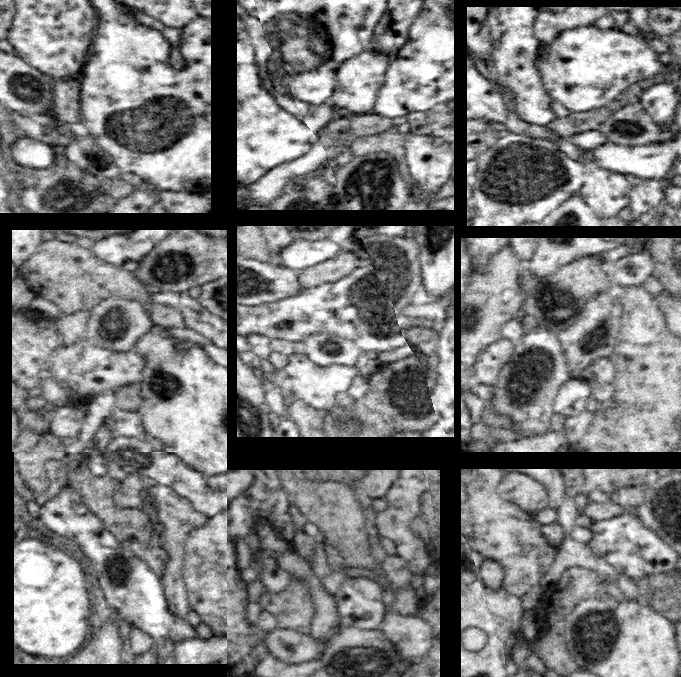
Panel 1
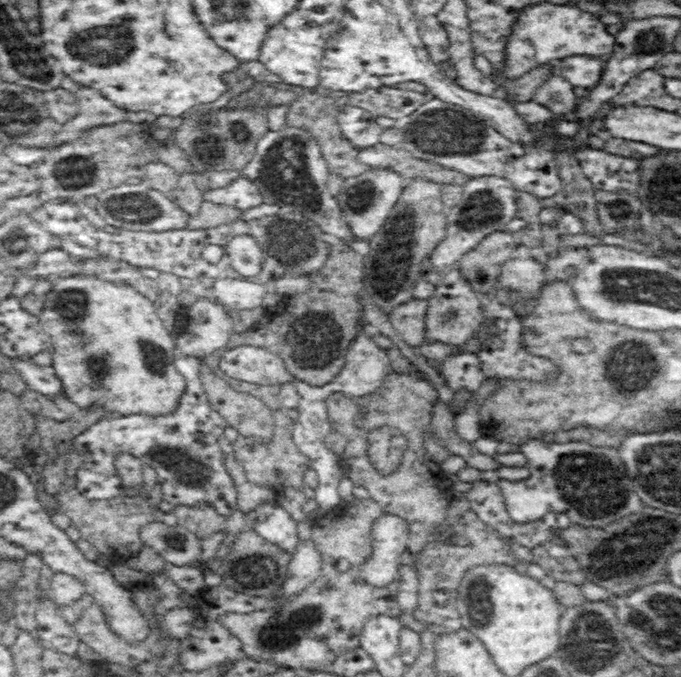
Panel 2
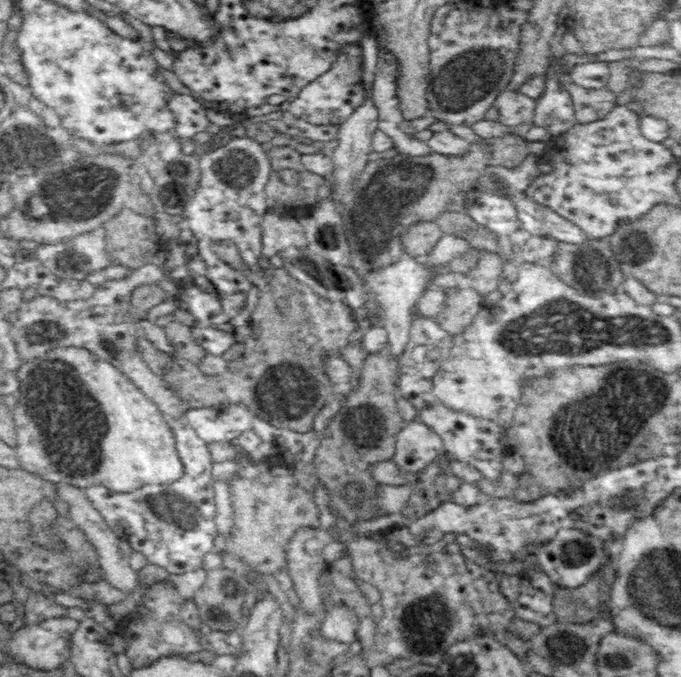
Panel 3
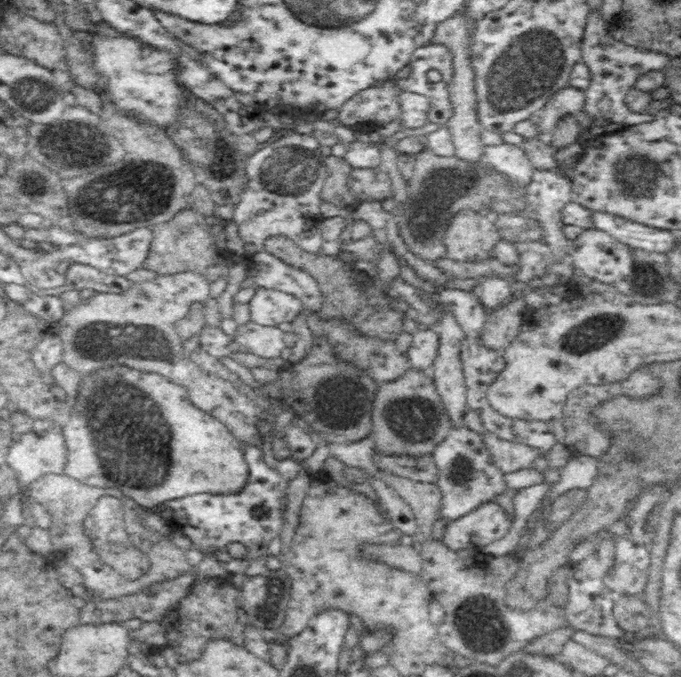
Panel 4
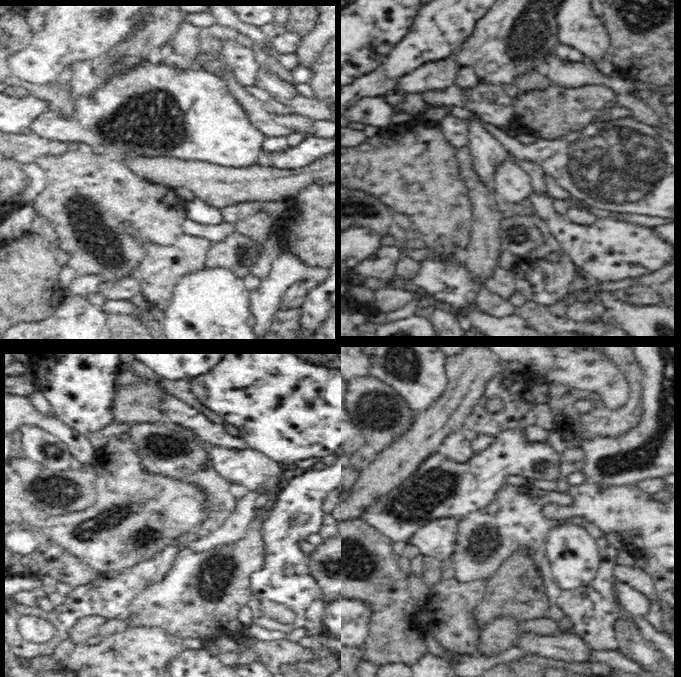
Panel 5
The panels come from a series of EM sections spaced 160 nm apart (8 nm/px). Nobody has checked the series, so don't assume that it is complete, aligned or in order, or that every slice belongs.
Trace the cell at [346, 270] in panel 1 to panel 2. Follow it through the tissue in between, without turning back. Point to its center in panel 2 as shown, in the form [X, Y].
[212, 215]

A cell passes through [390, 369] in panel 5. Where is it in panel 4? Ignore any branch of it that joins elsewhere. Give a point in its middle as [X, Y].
[425, 344]

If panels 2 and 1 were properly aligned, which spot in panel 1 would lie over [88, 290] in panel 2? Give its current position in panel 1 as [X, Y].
[186, 380]

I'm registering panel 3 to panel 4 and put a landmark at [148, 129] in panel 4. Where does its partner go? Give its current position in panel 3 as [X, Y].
[94, 125]

